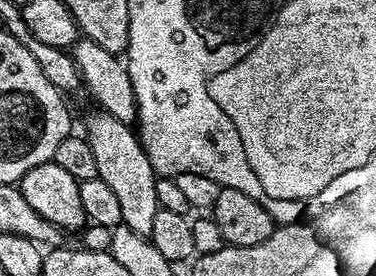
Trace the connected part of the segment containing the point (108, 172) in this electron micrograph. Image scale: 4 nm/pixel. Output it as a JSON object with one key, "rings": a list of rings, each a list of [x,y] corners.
{"rings":[[[93,109],[85,119],[83,134],[91,145],[91,154],[95,157],[97,178],[111,188],[119,201],[123,212],[122,224],[129,226],[139,235],[149,236],[151,221],[155,221],[158,208],[155,185],[159,176],[154,171],[145,148],[141,146],[138,132],[130,124],[111,117],[106,111]]]}

